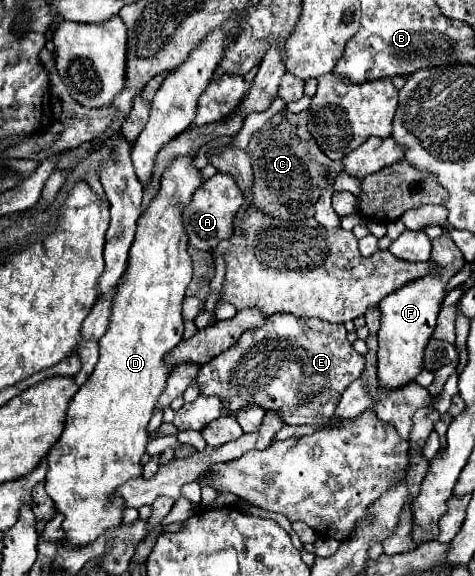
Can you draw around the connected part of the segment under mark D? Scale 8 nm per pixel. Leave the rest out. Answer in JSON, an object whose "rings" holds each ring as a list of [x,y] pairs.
{"rings":[[[177,158],[175,162],[171,162],[171,170],[167,170],[167,174],[163,176],[163,186],[159,194],[147,208],[147,214],[143,214],[137,222],[135,242],[129,252],[127,278],[125,284],[117,290],[111,324],[99,340],[99,362],[87,382],[71,398],[65,430],[59,442],[47,454],[49,472],[45,490],[47,494],[51,494],[55,508],[65,514],[61,528],[65,532],[63,546],[67,548],[81,548],[97,540],[109,528],[117,528],[123,524],[125,502],[121,498],[111,500],[111,496],[123,482],[139,478],[143,470],[141,456],[145,454],[145,446],[149,442],[147,424],[151,420],[159,394],[167,386],[167,376],[171,372],[165,358],[183,340],[181,304],[185,298],[185,290],[191,282],[191,256],[187,252],[187,234],[183,230],[181,210],[183,206],[187,206],[193,192],[203,184],[201,172],[193,166],[193,160],[195,158]]]}

